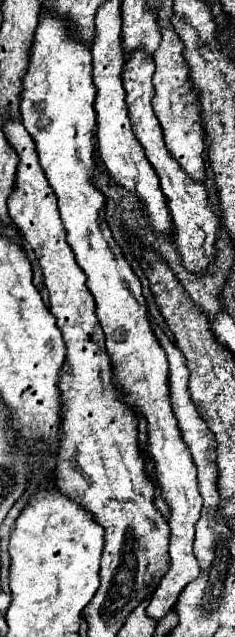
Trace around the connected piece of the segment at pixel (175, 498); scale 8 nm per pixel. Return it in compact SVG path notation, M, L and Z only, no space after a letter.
M39 16L35 42L29 52L29 70L23 78L21 122L35 140L41 168L57 196L61 220L67 230L67 242L77 264L87 274L87 288L95 298L95 312L107 338L107 352L115 366L115 384L125 392L125 402L133 410L143 412L147 418L147 456L155 462L155 476L161 484L163 498L171 506L171 566L161 578L161 584L157 584L149 602L149 616L157 620L161 614L165 614L165 610L175 606L183 586L199 576L199 562L193 554L193 538L203 500L197 490L195 464L189 448L181 440L177 420L171 412L167 392L167 356L153 334L147 316L147 302L141 294L141 282L107 224L107 198L93 182L93 176L97 174L97 114L93 106L95 86L91 70L91 48L81 46L81 42L69 42L69 38L65 38L65 28L61 22L57 22L57 18Z

